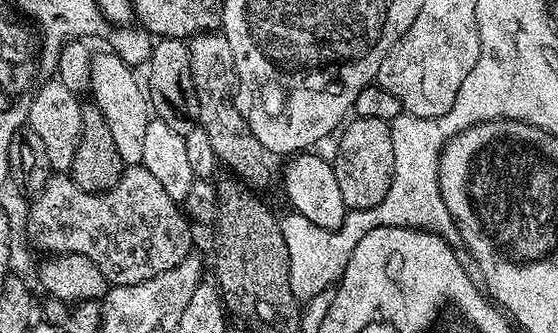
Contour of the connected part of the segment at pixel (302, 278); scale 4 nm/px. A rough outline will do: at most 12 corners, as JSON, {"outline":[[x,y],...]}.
{"outline":[[386,193],[347,210],[336,230],[295,211],[281,218],[299,301],[337,284],[361,238],[389,227]]}

